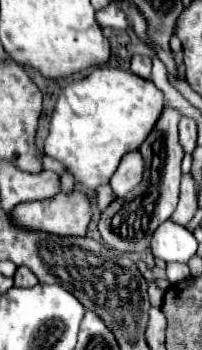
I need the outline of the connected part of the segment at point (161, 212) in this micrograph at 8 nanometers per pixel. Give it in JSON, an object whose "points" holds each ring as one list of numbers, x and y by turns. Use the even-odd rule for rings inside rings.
{"points":[[166,107,164,113,160,115,156,127,148,135,148,139,142,143,140,153,144,157,144,177,134,191,130,191,126,197,120,197,112,201,110,207,104,209,98,231,102,239,108,243,108,247,116,251,146,251,150,247,152,233,156,227,170,219,178,205,178,185,180,185,180,161,182,161,182,147,178,143,178,121,180,115]]}

